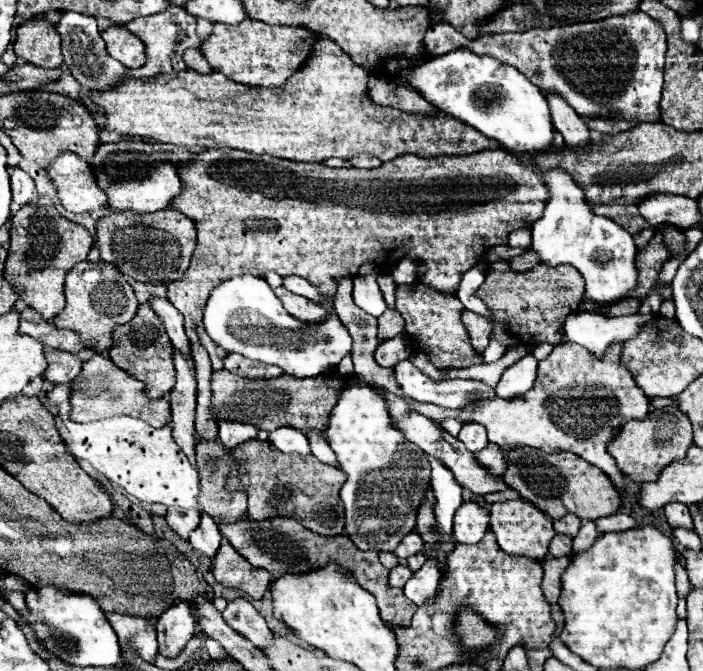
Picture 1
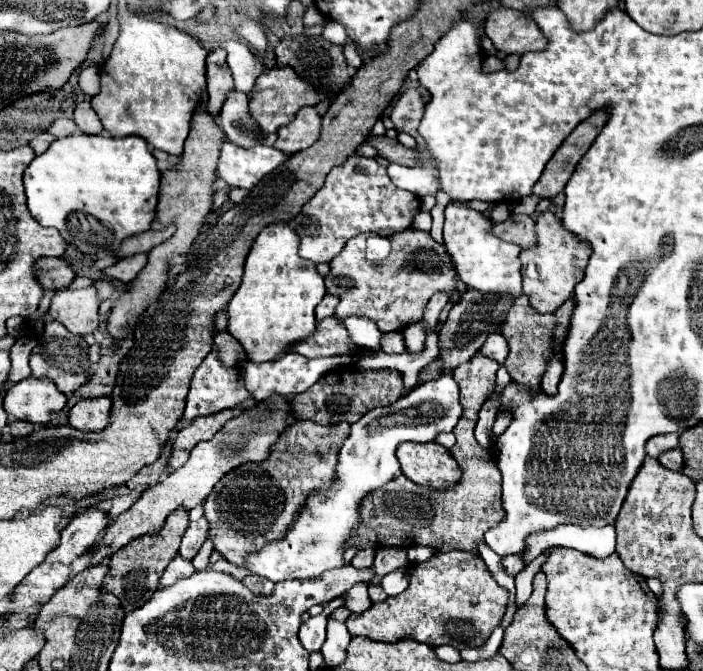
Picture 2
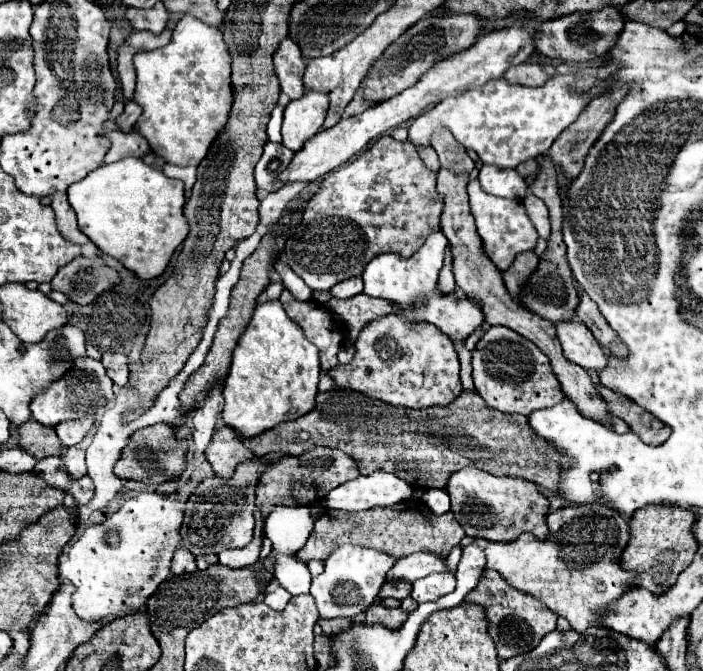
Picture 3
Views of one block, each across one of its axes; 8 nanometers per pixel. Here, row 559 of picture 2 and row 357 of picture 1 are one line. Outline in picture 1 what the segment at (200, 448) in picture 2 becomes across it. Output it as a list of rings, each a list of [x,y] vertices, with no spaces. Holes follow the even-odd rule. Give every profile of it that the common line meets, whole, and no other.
[[[96,354],[94,358],[82,364],[82,372],[78,374],[78,380],[72,382],[70,418],[78,422],[90,422],[90,420],[104,420],[110,416],[134,416],[146,420],[154,428],[162,428],[172,416],[170,402],[166,398],[154,398],[154,400],[148,398],[144,388],[146,384],[142,380],[118,368],[110,358]]]

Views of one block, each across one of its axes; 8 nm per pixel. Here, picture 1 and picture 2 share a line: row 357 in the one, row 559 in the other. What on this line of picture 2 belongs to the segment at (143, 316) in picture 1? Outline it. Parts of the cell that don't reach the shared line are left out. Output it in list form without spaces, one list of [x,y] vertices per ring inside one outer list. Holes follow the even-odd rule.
[[[178,508],[174,510],[160,532],[154,532],[154,534],[146,534],[142,538],[134,538],[134,542],[128,542],[122,550],[118,550],[116,554],[112,554],[110,558],[110,570],[108,574],[104,576],[104,582],[102,582],[102,590],[104,592],[112,592],[120,598],[122,602],[122,608],[126,612],[142,606],[156,590],[158,590],[158,580],[162,576],[162,572],[166,570],[168,562],[178,554],[178,548],[180,548],[180,540],[186,532],[186,526],[188,526],[188,512]]]

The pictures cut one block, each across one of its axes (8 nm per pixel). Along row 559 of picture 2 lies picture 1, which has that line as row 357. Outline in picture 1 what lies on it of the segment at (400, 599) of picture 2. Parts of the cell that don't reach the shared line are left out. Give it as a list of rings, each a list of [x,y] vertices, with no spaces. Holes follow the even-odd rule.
[[[420,282],[412,284],[410,288],[402,284],[396,288],[396,310],[402,314],[410,338],[420,340],[422,346],[430,346],[428,356],[436,368],[468,368],[474,364],[482,364],[482,356],[472,350],[468,332],[460,322],[460,314],[464,308],[456,296],[446,296]]]

